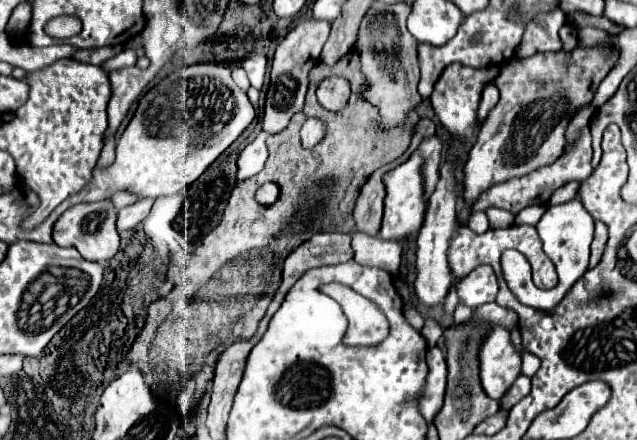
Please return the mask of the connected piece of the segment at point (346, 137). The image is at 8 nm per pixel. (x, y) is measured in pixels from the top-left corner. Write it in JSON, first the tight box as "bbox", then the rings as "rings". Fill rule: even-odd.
{"bbox":[126,52,408,406],"rings":[[[356,52],[346,54],[334,66],[318,62],[308,80],[310,86],[302,112],[298,112],[280,134],[266,138],[270,156],[264,170],[236,184],[224,208],[222,222],[196,248],[192,264],[188,266],[190,278],[186,278],[186,300],[174,302],[166,320],[164,312],[148,310],[146,326],[128,352],[126,360],[144,372],[144,382],[158,402],[176,406],[178,396],[188,382],[206,388],[214,378],[220,352],[236,340],[254,336],[258,322],[266,314],[266,308],[282,282],[282,264],[286,256],[316,232],[352,232],[352,210],[362,184],[374,170],[390,164],[408,148],[408,126],[390,132],[376,130],[378,110],[358,96],[364,86],[364,76]],[[328,76],[342,76],[350,82],[352,94],[348,104],[338,112],[322,110],[314,94],[318,82]],[[306,118],[320,118],[326,122],[326,134],[312,150],[304,150],[300,144],[300,128]],[[270,180],[280,186],[280,198],[272,206],[260,206],[254,200],[254,194]]]}

